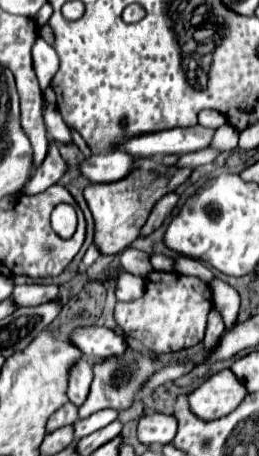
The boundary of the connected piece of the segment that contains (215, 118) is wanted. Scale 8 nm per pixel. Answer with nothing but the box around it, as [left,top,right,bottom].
[198,110,226,128]

